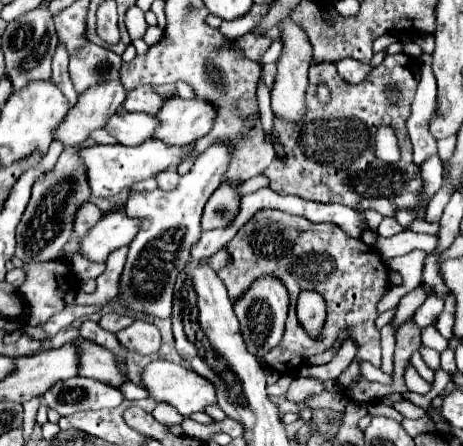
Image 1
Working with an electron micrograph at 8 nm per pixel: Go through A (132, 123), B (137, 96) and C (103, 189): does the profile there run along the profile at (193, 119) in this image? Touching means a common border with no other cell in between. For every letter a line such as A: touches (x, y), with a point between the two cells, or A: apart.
A: touches (156, 126)
B: touches (159, 109)
C: touches (166, 143)

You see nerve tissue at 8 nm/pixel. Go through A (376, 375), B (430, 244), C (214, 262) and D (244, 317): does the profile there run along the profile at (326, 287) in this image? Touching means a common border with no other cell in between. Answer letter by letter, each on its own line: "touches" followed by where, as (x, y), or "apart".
A: touches (369, 362)
B: touches (378, 253)
C: touches (228, 260)
D: touches (288, 305)

